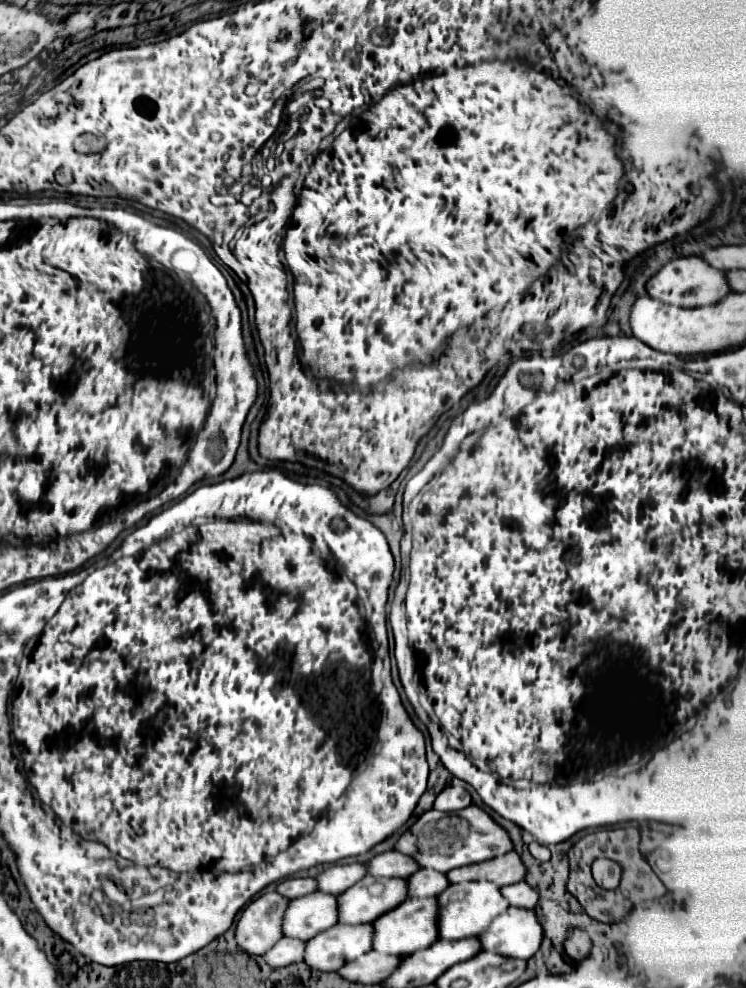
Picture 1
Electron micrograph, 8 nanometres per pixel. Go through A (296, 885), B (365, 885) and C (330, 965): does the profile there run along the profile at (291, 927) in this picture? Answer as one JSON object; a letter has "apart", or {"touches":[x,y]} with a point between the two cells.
{"A":{"touches":[303,895]},"B":{"touches":[336,910]},"C":{"touches":[321,931]}}

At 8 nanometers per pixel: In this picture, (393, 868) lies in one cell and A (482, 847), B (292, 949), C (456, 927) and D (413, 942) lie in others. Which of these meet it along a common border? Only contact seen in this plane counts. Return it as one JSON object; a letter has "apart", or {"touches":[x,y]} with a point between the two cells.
{"A":{"touches":[409,857]},"B":"apart","C":"apart","D":"apart"}

